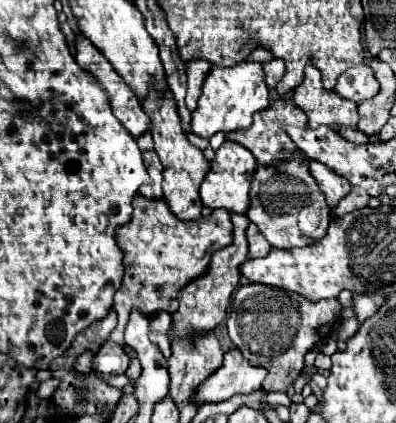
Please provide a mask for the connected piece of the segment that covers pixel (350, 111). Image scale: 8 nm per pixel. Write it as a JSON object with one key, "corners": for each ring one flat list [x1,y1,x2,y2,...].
{"corners":[[312,62,304,70,302,84,294,90,294,104,306,112,310,128,316,128,320,124,330,128,336,124,356,128,356,104,342,98,334,90,326,90,322,86,322,74,316,66,312,66]]}

